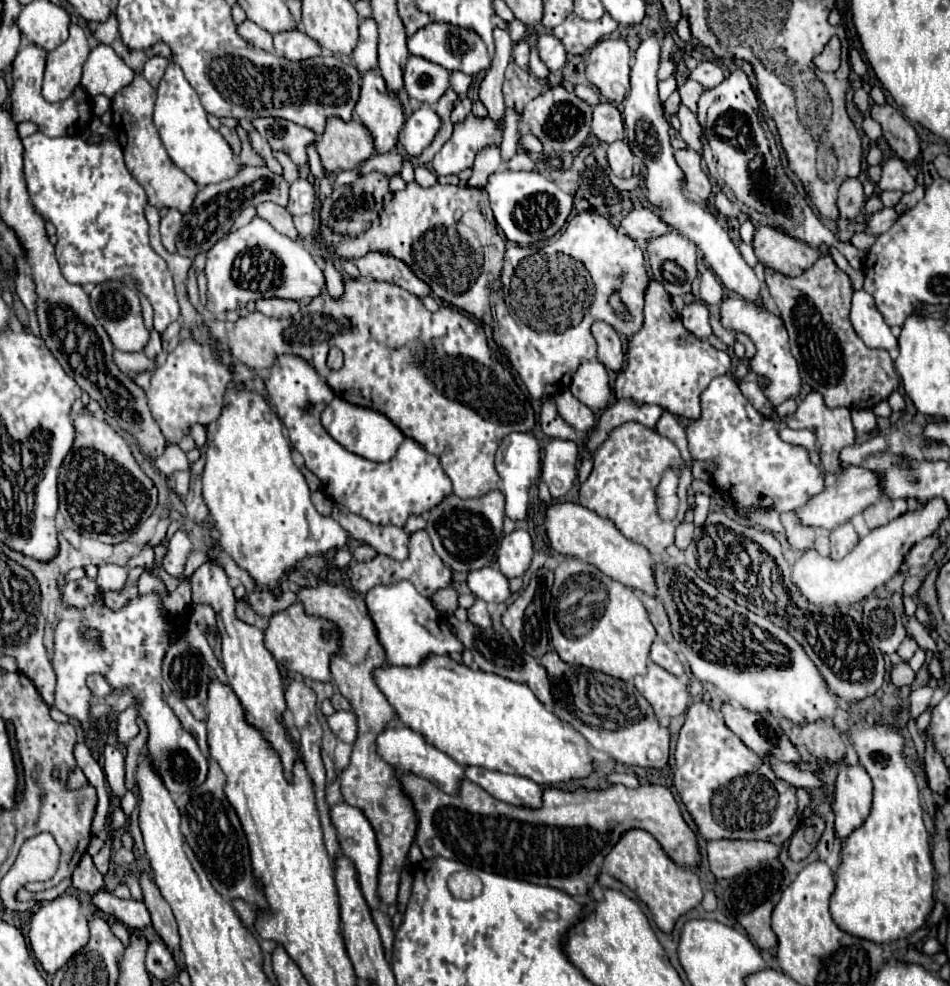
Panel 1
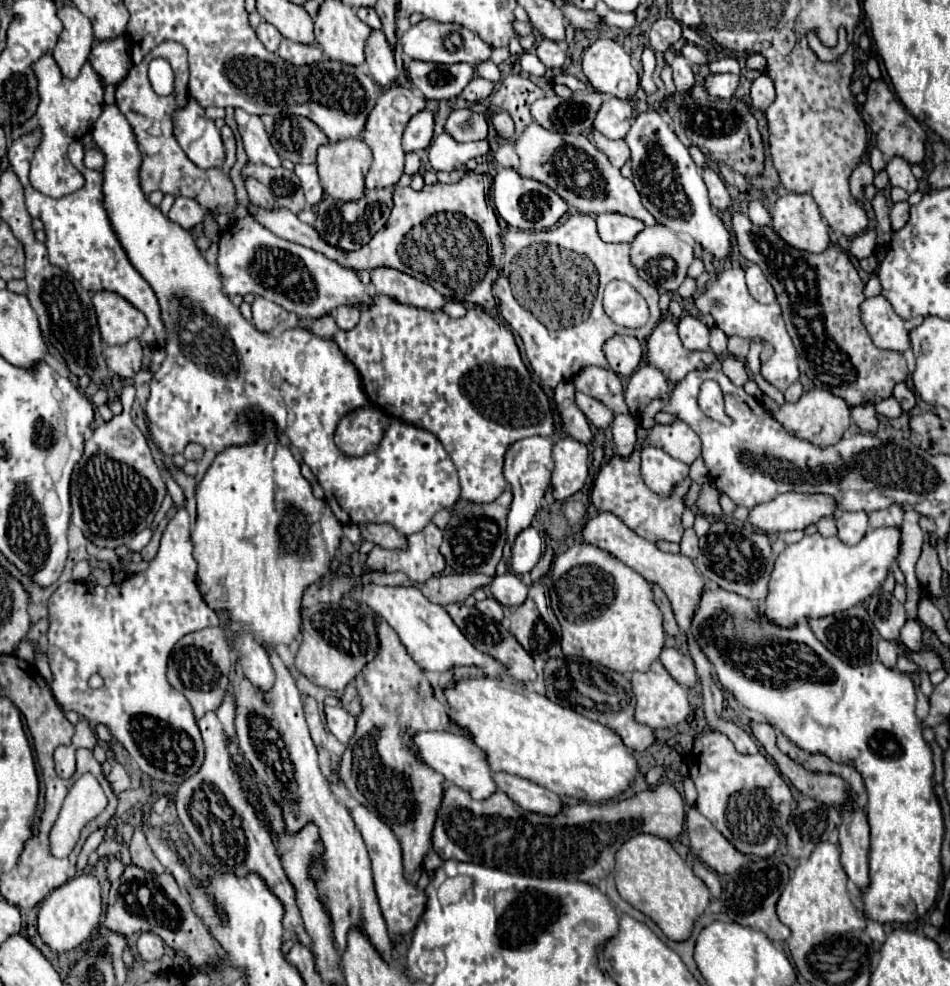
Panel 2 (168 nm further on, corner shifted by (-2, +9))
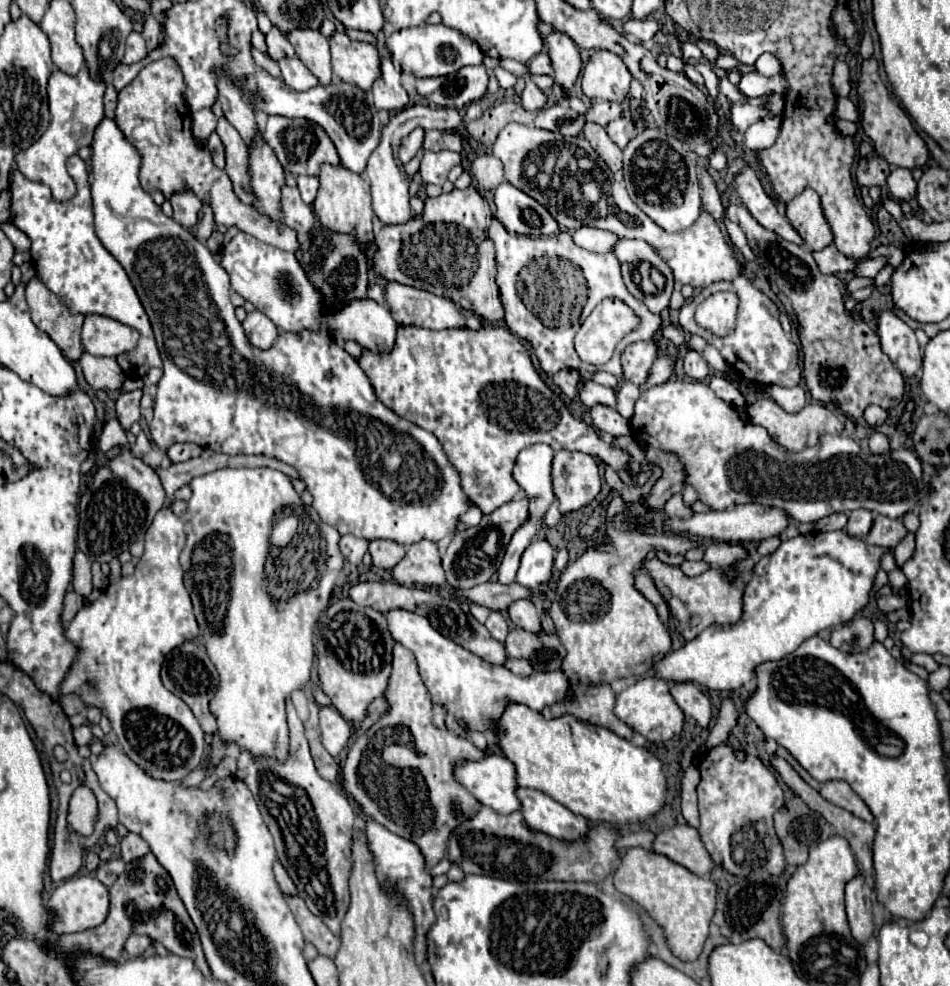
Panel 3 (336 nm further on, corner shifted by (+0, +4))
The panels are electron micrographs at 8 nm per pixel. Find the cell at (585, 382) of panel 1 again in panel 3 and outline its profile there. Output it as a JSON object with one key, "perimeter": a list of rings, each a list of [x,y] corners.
{"perimeter":[[[586,382],[584,388],[580,390],[580,400],[584,406],[596,406],[596,404],[604,404],[610,408],[616,408],[616,392],[612,388],[600,386],[596,382]]]}

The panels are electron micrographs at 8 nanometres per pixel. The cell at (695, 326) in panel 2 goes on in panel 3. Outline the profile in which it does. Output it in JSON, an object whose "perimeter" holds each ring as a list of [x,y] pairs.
{"perimeter":[[[684,348],[684,370],[694,380],[706,380],[710,374],[710,368],[704,356],[692,348]]]}

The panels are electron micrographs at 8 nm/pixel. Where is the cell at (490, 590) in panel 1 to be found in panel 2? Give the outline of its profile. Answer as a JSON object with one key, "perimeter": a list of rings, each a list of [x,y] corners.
{"perimeter":[[[510,571],[506,575],[494,577],[494,581],[490,583],[488,589],[506,607],[522,605],[526,601],[526,595],[528,595],[528,587]]]}

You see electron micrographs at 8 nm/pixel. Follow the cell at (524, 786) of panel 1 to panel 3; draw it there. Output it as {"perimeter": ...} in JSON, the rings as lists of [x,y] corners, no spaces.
{"perimeter":[[[518,788],[518,800],[522,804],[520,810],[526,824],[536,832],[544,832],[562,840],[576,840],[588,830],[586,818],[578,818],[566,806],[552,800],[540,790]]]}

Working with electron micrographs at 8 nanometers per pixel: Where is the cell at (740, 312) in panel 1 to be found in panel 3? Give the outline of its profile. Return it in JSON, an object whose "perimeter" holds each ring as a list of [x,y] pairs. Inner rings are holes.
{"perimeter":[[[738,274],[734,280],[720,280],[714,282],[708,288],[702,288],[690,302],[686,302],[680,310],[680,326],[688,332],[696,332],[702,334],[710,344],[714,344],[724,360],[736,368],[744,378],[758,382],[758,384],[778,384],[778,386],[796,386],[800,382],[800,364],[798,364],[798,348],[794,346],[794,342],[790,342],[790,338],[786,336],[786,332],[782,330],[779,322],[779,309],[778,307],[760,290],[756,290],[750,280],[744,274]],[[716,290],[730,290],[734,294],[738,294],[738,322],[736,322],[736,330],[724,338],[720,336],[712,336],[712,332],[708,330],[690,330],[690,326],[696,326],[694,322],[694,312],[698,306],[698,300],[708,298],[710,294],[714,294]],[[744,364],[748,364],[750,370],[744,370]]]}

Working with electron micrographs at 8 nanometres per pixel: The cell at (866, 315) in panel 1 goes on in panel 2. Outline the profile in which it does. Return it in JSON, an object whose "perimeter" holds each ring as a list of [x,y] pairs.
{"perimeter":[[[882,295],[864,301],[862,319],[876,347],[898,353],[910,349],[910,335],[904,327],[904,319],[894,313],[892,305]]]}

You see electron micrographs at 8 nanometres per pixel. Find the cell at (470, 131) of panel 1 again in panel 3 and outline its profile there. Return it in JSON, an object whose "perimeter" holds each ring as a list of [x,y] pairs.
{"perimeter":[[[438,150],[438,152],[424,152],[422,166],[420,166],[420,176],[426,184],[444,184],[448,178],[448,172],[462,164],[462,154],[450,152],[450,150]]]}

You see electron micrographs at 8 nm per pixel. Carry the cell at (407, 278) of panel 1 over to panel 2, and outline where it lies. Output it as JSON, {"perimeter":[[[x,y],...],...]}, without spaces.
{"perimeter":[[[378,267],[372,271],[372,283],[378,295],[386,295],[398,303],[428,309],[428,311],[442,311],[446,299],[434,291],[428,283],[412,279],[400,271],[392,271],[388,267]]]}

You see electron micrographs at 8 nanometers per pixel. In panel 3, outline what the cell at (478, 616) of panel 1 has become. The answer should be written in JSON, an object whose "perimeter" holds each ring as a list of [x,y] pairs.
{"perimeter":[[[490,612],[490,616],[488,616],[488,620],[486,620],[486,628],[490,630],[490,634],[496,638],[496,640],[500,640],[500,642],[504,642],[506,640],[506,636],[508,636],[508,622],[506,622],[506,618],[502,616],[502,612]]]}

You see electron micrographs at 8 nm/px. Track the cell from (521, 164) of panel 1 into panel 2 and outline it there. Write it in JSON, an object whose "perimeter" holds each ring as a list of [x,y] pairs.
{"perimeter":[[[504,143],[504,145],[498,147],[494,159],[496,159],[496,163],[498,163],[500,167],[514,167],[514,169],[516,169],[516,163],[518,163],[516,153],[512,151],[512,145],[508,145],[508,143]]]}

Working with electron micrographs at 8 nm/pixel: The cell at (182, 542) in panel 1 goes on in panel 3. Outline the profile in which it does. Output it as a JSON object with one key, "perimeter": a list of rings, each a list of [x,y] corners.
{"perimeter":[[[162,508],[146,532],[146,550],[136,566],[136,572],[128,578],[120,578],[116,584],[110,584],[106,590],[102,590],[98,600],[84,604],[72,618],[70,626],[64,630],[64,636],[78,648],[78,656],[62,680],[58,692],[58,696],[76,694],[84,706],[100,708],[102,714],[110,720],[118,744],[124,748],[126,756],[130,756],[130,760],[134,760],[134,764],[138,764],[148,776],[166,782],[180,782],[186,778],[200,766],[206,754],[204,732],[198,720],[178,696],[162,686],[160,680],[164,656],[172,648],[184,644],[186,640],[194,640],[200,634],[192,612],[190,594],[184,588],[180,566],[184,540],[184,522],[170,508]]]}

